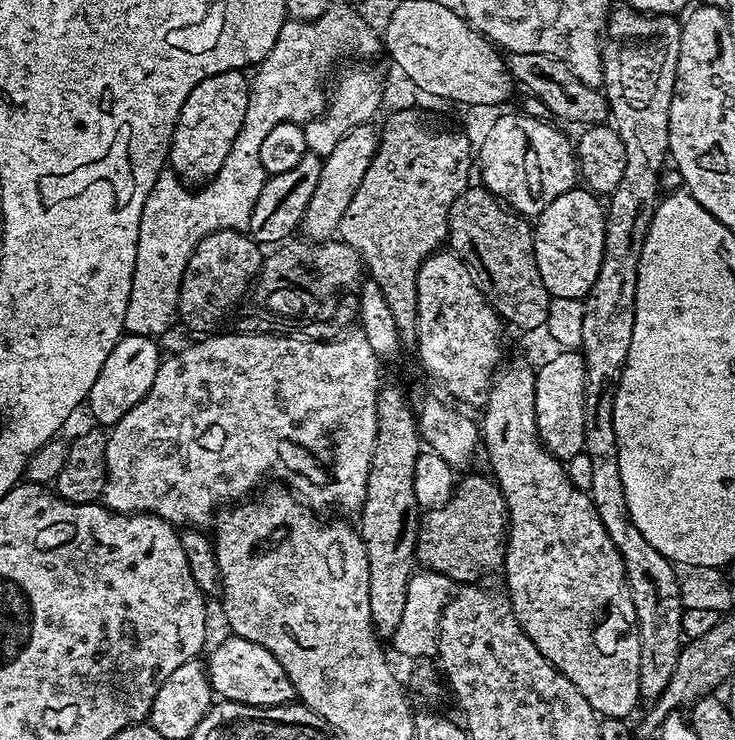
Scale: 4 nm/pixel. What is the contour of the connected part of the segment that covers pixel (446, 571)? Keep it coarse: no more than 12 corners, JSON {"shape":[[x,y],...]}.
{"shape":[[491,475],[459,481],[416,529],[421,569],[503,569],[508,507]]}

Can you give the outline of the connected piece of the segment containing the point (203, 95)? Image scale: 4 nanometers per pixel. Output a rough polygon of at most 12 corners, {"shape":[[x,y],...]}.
{"shape":[[214,74],[182,102],[167,163],[216,175],[246,118],[250,80]]}

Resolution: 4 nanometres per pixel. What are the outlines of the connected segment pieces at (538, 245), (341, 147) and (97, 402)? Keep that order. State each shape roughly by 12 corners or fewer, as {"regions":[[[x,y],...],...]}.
{"regions":[[[573,186],[535,217],[538,274],[557,301],[598,278],[606,208]],[[371,123],[329,156],[302,221],[307,239],[337,235],[376,153]],[[123,335],[86,408],[111,426],[154,386],[162,351]]]}

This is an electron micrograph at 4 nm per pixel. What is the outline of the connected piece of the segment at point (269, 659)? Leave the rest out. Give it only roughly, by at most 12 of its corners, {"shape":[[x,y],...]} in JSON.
{"shape":[[235,634],[206,659],[219,699],[278,706],[296,696],[270,650]]}

